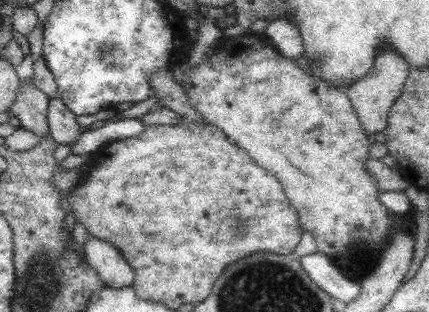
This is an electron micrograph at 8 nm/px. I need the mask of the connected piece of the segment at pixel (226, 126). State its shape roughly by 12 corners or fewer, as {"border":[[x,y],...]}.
{"border":[[288,21],[182,88],[281,183],[322,254],[406,229],[346,92]]}

